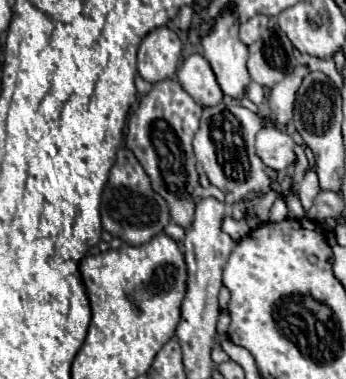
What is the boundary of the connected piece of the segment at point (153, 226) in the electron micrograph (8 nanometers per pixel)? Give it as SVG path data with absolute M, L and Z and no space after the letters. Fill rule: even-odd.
M120 148L118 160L110 170L108 184L102 194L102 226L112 236L124 240L126 244L146 244L150 238L160 234L170 222L170 210L166 200L152 190L152 182L144 172L142 164L136 160L132 150Z

